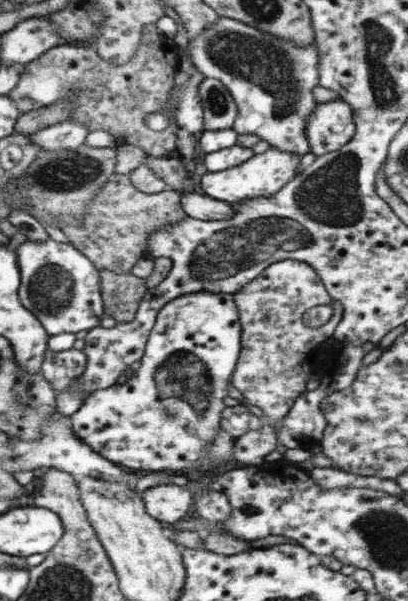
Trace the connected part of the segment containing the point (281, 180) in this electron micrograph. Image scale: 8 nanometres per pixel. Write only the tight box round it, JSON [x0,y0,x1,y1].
[201,147,302,203]

